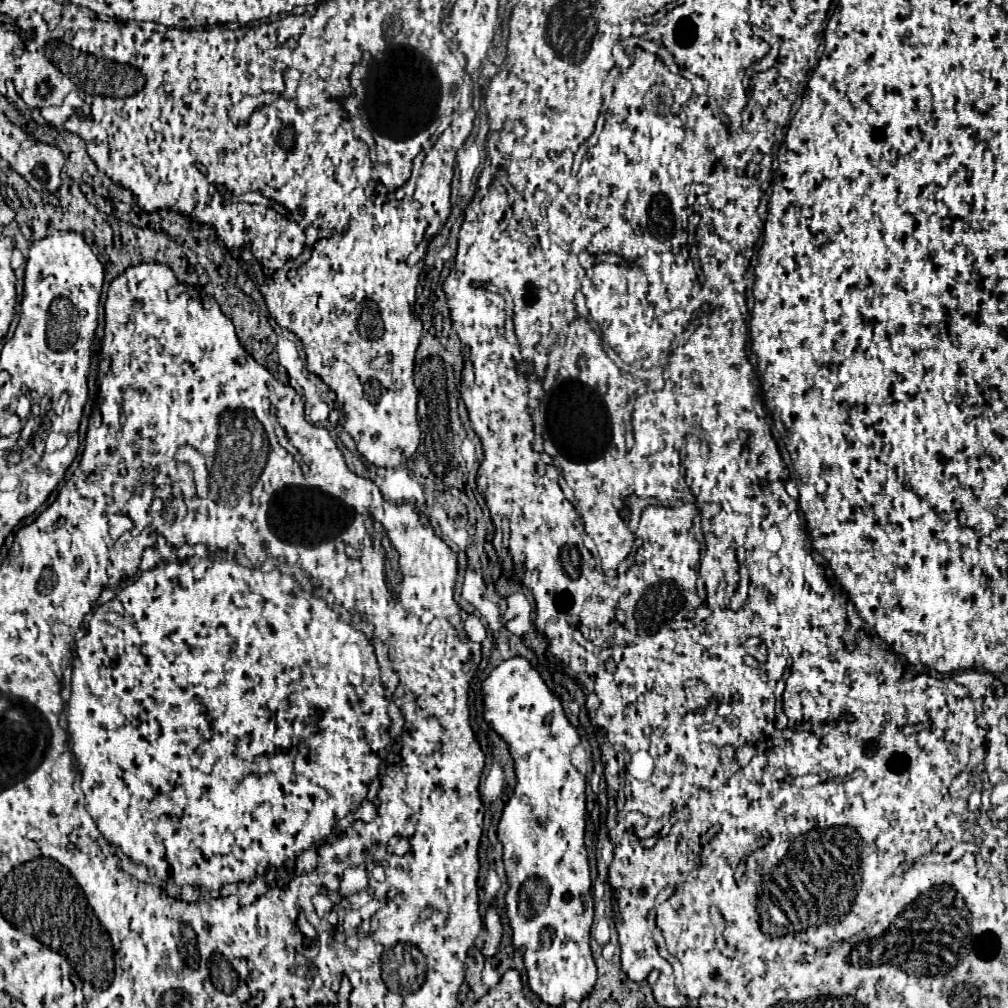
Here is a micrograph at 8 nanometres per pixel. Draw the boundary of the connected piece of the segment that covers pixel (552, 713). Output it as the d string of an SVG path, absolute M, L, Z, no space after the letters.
M510 658L496 666L482 682L484 720L508 744L516 770L514 796L506 802L498 840L504 846L504 866L508 876L506 914L512 928L512 944L522 952L530 990L548 1006L562 1006L568 1000L582 1002L596 984L596 964L590 952L592 926L592 894L590 868L584 846L584 814L586 814L586 778L572 766L570 752L580 742L576 728L566 720L560 698L554 696L540 674L526 658Z

